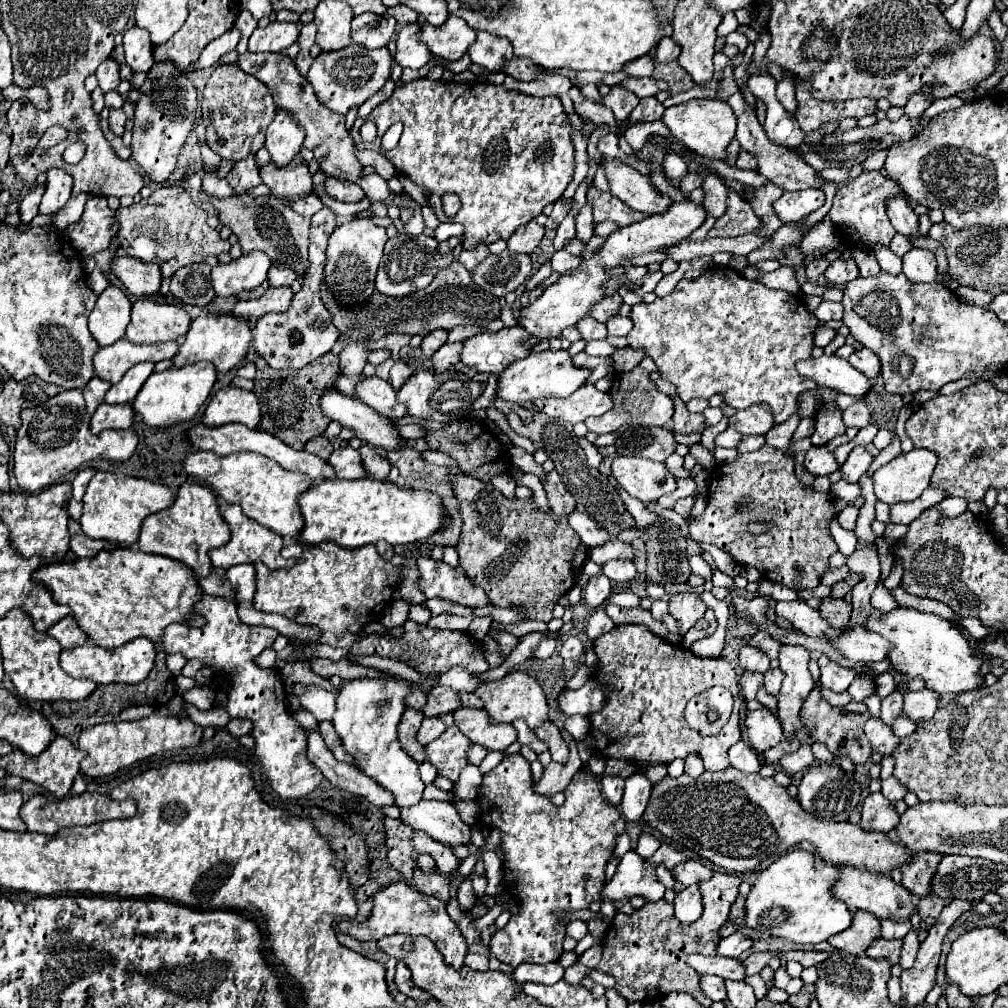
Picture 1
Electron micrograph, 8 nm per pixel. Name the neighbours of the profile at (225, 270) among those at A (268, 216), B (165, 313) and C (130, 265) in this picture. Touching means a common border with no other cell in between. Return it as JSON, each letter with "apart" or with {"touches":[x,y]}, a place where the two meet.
{"A":{"touches":[260,251]},"B":"apart","C":"apart"}

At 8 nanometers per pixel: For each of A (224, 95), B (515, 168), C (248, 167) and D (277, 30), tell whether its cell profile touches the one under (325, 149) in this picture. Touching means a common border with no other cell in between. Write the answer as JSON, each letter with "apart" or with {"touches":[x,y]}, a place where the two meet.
{"A":{"touches":[259,80]},"B":{"touches":[352,139]},"C":"apart","D":{"touches":[265,52]}}

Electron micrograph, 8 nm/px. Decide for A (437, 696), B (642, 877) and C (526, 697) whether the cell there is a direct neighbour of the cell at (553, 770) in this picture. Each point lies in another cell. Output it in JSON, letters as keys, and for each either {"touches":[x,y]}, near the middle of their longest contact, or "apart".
{"A":"apart","B":"apart","C":"apart"}

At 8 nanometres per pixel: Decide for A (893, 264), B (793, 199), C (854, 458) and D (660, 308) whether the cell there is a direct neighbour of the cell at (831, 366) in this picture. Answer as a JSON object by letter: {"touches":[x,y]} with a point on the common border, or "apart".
{"A":"apart","B":"apart","C":"apart","D":{"touches":[802,374]}}

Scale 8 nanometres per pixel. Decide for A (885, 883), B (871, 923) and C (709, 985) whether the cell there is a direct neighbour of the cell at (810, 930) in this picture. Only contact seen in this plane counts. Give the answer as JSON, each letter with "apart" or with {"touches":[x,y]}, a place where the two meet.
{"A":{"touches":[835,897]},"B":{"touches":[842,931]},"C":"apart"}

